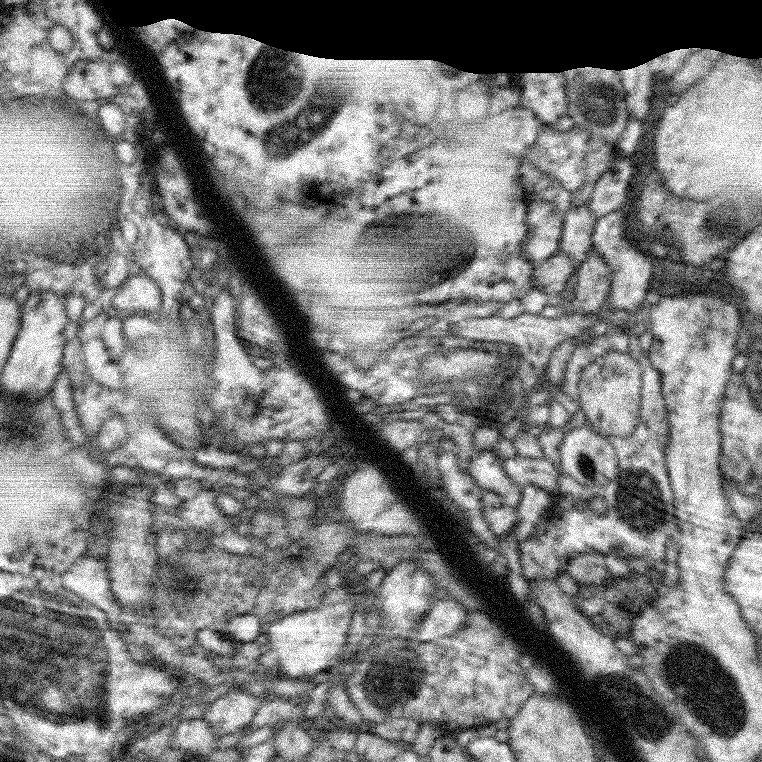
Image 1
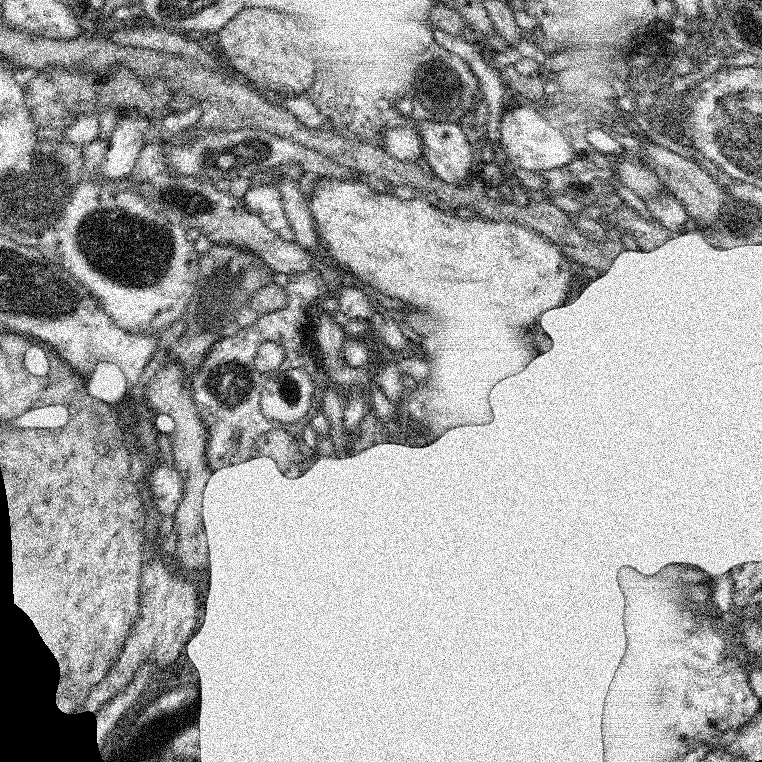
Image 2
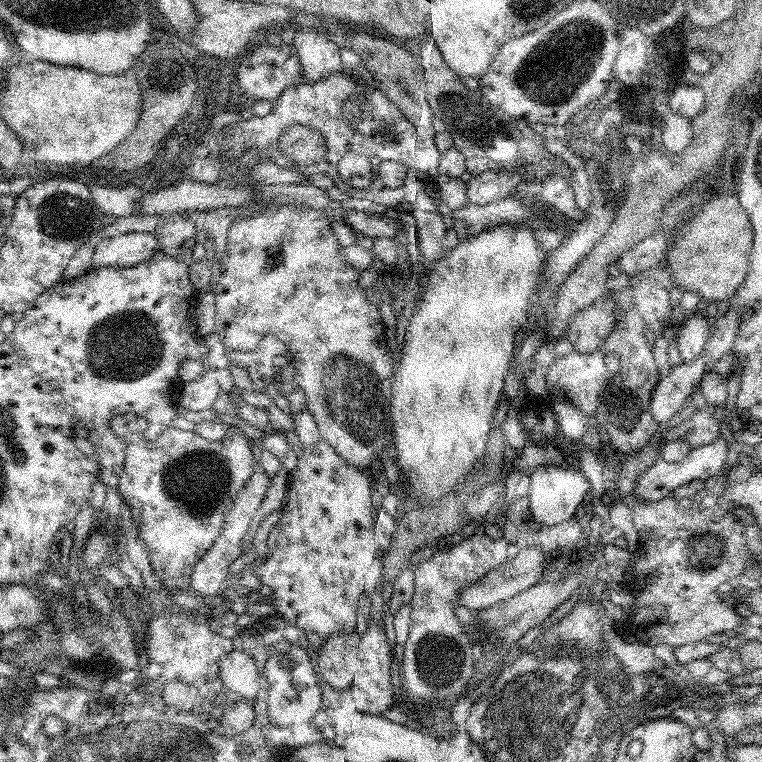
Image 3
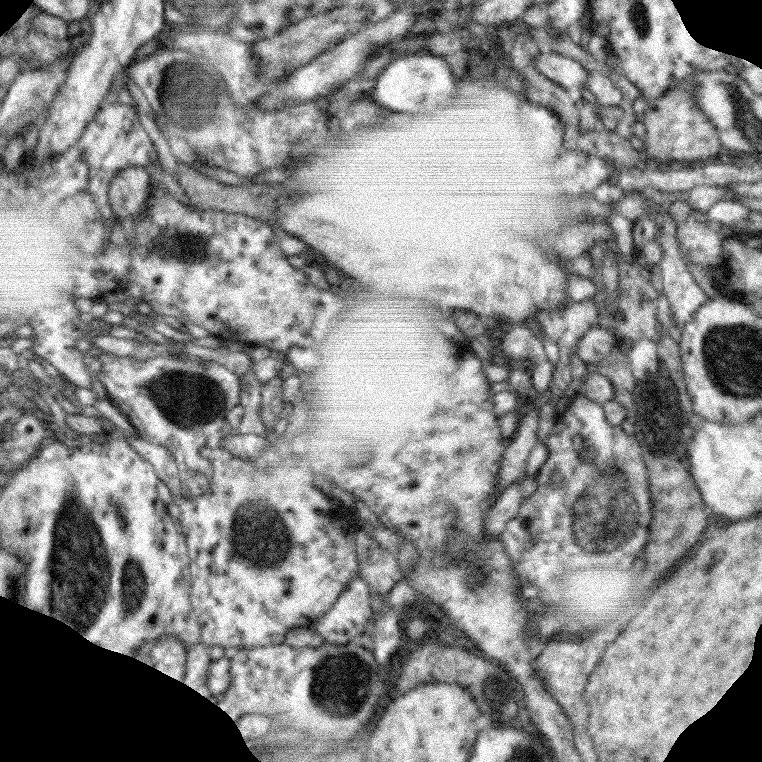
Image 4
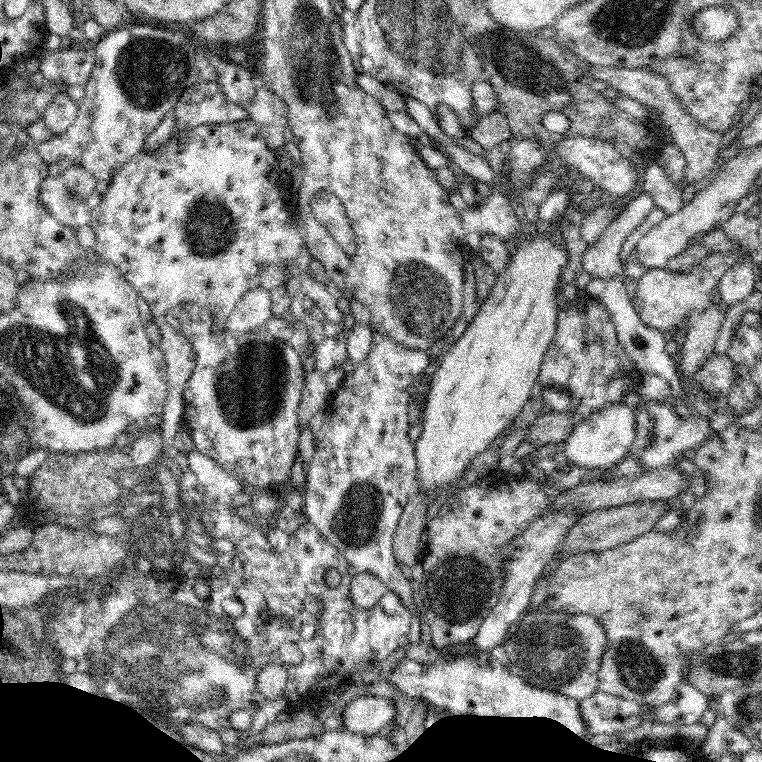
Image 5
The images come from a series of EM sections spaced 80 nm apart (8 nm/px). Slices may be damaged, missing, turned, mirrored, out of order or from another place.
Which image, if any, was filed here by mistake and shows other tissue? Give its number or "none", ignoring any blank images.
none

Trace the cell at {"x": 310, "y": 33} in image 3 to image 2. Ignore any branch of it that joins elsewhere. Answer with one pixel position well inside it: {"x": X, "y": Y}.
{"x": 167, "y": 484}

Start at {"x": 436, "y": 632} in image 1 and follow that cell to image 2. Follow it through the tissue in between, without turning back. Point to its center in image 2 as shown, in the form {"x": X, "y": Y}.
{"x": 405, "y": 143}

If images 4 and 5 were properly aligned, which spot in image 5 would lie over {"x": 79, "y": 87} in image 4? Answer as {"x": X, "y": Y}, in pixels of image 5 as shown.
{"x": 394, "y": 680}

